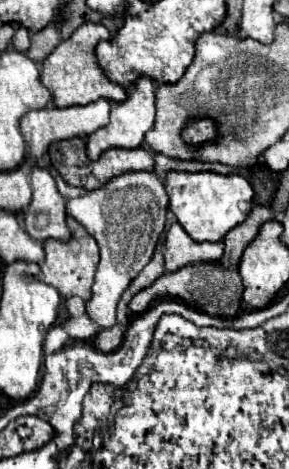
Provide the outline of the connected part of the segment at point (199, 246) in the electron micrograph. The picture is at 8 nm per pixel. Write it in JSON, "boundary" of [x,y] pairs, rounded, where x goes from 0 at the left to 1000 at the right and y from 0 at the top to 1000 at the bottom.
{"boundary":[[[595,475],[595,484],[574,493],[567,552],[581,578],[609,578],[637,565],[685,557],[754,557],[768,539],[775,539],[768,514],[685,518],[637,493],[623,475]]]}

